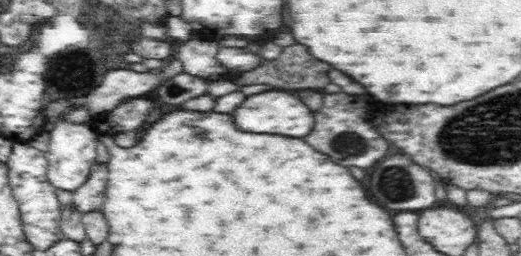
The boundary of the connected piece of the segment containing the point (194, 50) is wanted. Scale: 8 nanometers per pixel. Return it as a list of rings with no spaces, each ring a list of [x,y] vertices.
[[[189,40],[177,50],[177,56],[179,56],[179,60],[183,60],[185,72],[189,72],[193,76],[201,76],[201,78],[217,76],[217,80],[229,80],[229,78],[221,76],[221,68],[217,68],[217,58],[211,50],[209,40]]]

